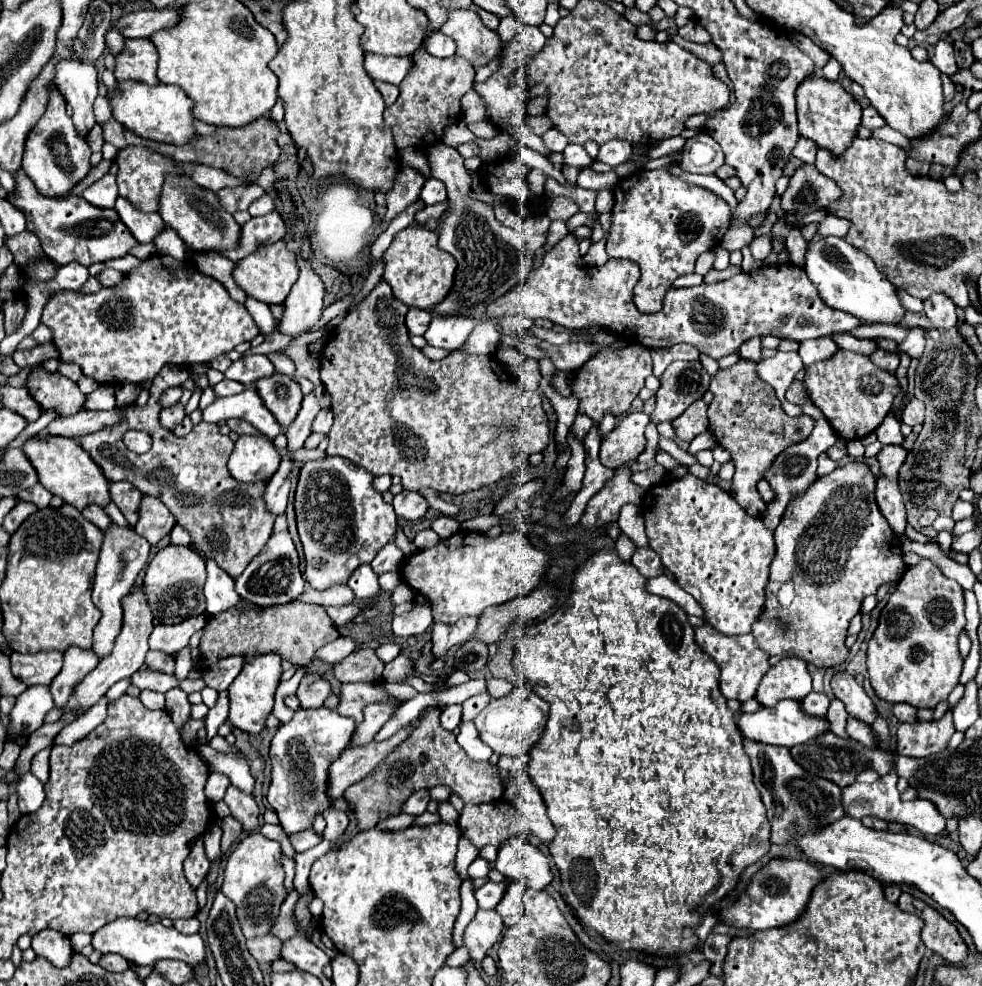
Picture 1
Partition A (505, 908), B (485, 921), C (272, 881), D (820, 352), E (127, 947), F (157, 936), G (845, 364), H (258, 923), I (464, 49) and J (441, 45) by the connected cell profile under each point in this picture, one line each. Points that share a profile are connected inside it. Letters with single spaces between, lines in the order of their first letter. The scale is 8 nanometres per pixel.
A
B
C H
D
E F
G
I
J

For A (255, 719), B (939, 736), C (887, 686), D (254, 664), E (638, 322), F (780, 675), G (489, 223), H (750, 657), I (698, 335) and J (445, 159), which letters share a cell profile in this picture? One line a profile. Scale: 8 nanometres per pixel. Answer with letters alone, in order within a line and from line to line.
A D
B
C
E I
F
G J
H

